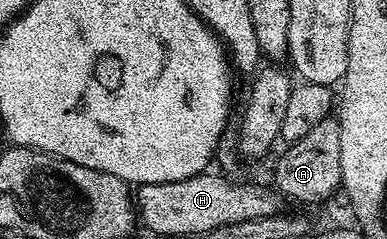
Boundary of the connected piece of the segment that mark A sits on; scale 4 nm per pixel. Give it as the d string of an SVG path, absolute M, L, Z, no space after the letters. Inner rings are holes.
M330 115L306 138L287 145L283 149L284 157L276 164L276 184L274 188L285 201L297 200L300 204L320 204L341 191L342 185L342 130L340 121ZM288 199L288 200L287 200Z

